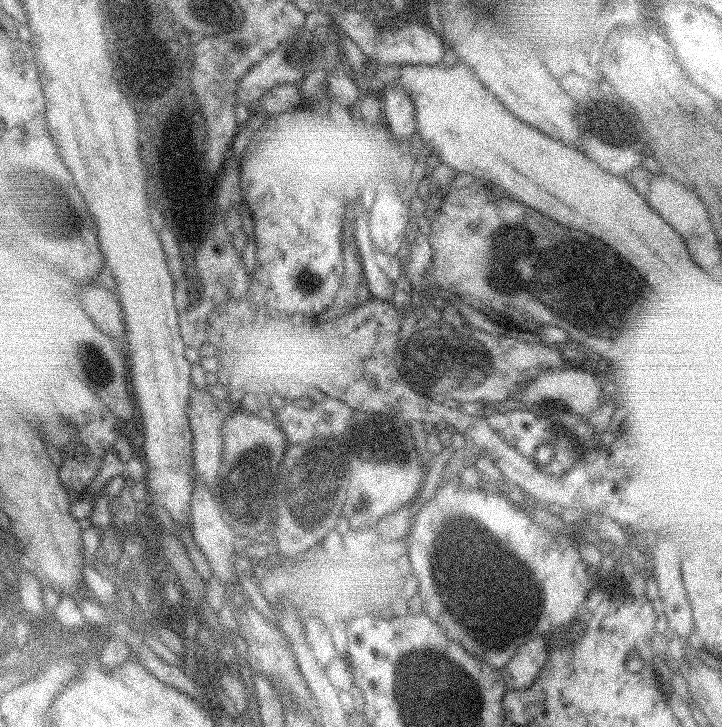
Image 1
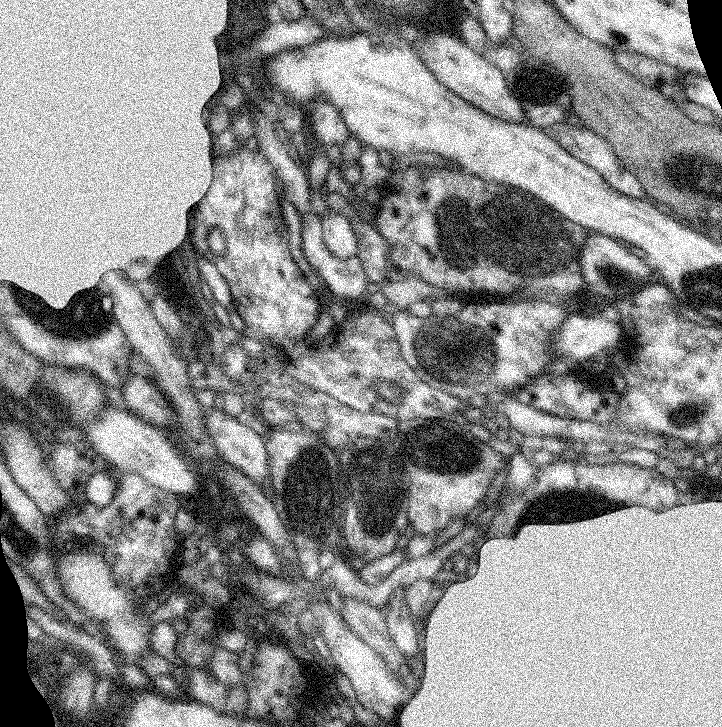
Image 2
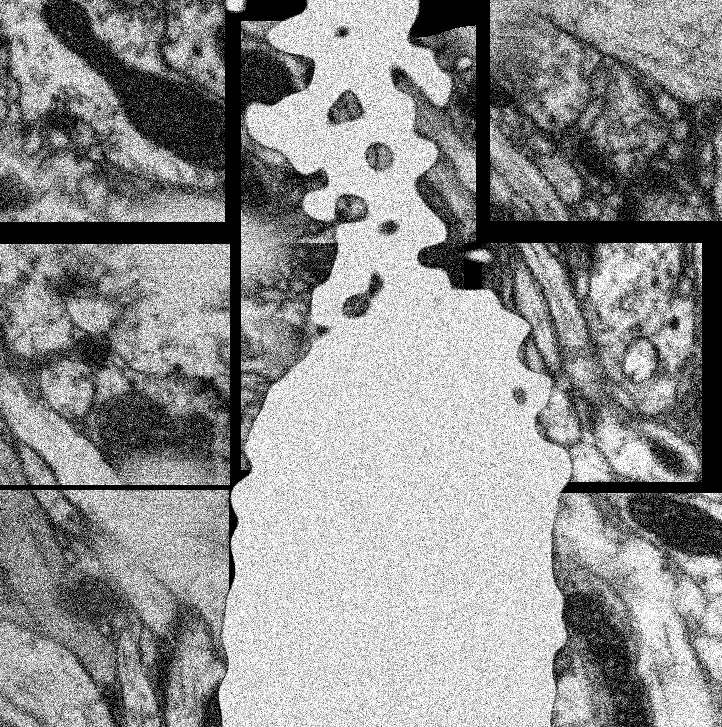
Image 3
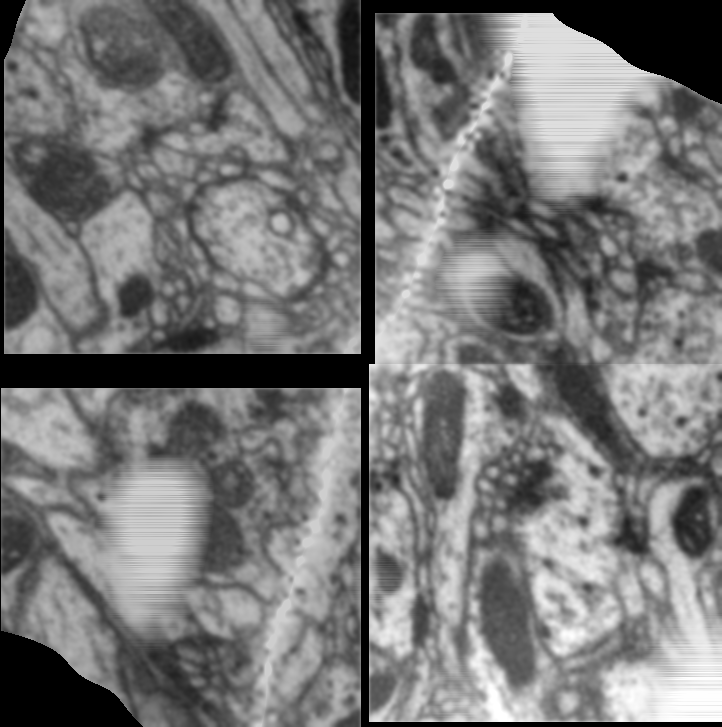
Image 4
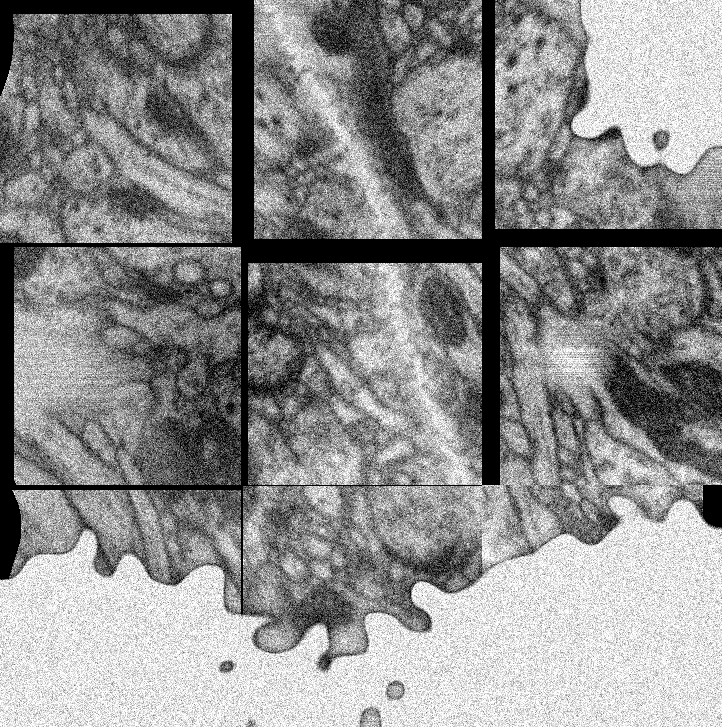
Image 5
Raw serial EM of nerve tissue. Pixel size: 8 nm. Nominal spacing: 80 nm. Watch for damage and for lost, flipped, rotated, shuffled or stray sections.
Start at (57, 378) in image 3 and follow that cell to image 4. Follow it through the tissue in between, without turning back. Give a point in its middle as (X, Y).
(228, 614)

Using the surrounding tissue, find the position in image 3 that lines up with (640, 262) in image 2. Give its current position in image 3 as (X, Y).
(34, 377)

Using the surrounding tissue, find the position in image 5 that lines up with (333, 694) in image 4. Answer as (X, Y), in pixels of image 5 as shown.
(72, 278)

